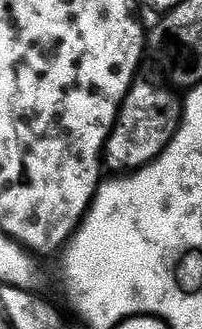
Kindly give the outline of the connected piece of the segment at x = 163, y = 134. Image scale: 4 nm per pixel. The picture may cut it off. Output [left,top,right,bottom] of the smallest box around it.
[105,78,183,173]

